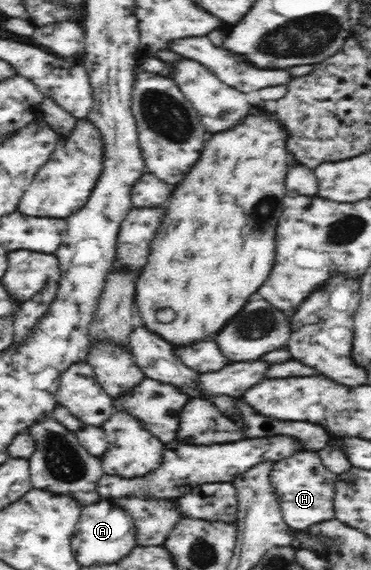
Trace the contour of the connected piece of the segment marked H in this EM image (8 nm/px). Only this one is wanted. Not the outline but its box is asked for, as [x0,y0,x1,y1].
[271,451,337,530]

